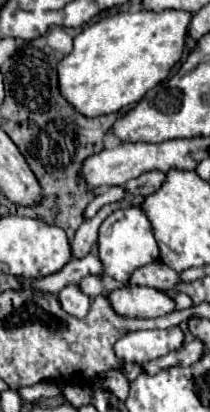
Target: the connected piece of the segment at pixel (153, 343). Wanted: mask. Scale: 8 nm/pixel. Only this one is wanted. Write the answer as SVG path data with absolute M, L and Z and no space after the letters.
M178 326L166 330L138 330L128 332L114 344L114 352L118 360L126 364L146 364L154 358L166 356L168 352L180 348L184 342L184 334Z

